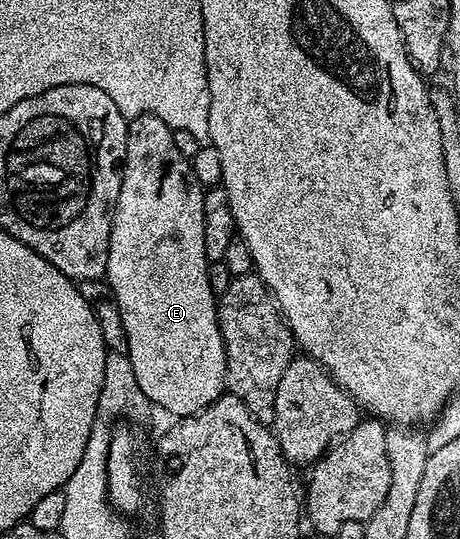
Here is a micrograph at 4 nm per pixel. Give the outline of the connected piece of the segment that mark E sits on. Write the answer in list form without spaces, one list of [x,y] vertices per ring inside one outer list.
[[[140,115],[128,120],[129,132],[127,133],[127,153],[125,163],[121,166],[121,192],[119,201],[113,210],[113,224],[111,225],[111,241],[109,242],[109,256],[107,257],[107,269],[105,279],[109,289],[113,293],[113,299],[119,305],[119,317],[123,317],[123,329],[127,329],[127,354],[131,361],[131,369],[135,369],[135,378],[139,381],[139,389],[148,397],[154,408],[162,407],[172,417],[182,415],[194,415],[207,405],[215,402],[220,395],[226,394],[225,385],[225,346],[223,345],[223,333],[219,329],[217,320],[218,296],[211,293],[211,285],[207,281],[207,269],[210,260],[203,245],[203,201],[205,191],[201,183],[193,176],[193,168],[190,160],[179,153],[175,145],[173,128],[166,125],[162,119],[154,115]]]

